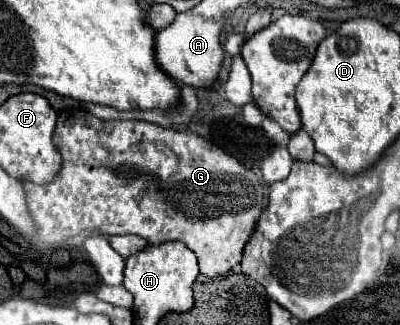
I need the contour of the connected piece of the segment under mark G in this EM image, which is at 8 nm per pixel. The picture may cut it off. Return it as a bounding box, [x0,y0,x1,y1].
[22,108,264,278]

